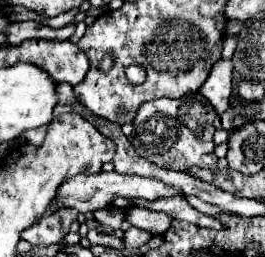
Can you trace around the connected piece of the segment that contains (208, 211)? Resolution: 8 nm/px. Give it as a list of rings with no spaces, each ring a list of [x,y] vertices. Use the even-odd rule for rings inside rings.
[[[187,196],[186,199],[192,207],[194,207],[203,214],[215,217],[219,213],[223,212],[223,210],[221,210],[219,207],[206,203],[200,200],[198,197]]]

